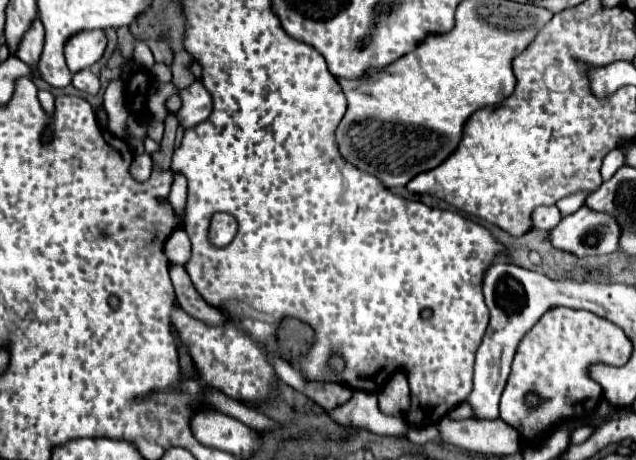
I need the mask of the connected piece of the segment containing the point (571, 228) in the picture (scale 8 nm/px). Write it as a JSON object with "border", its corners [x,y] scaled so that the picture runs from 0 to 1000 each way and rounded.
{"border":[[[915,448],[909,461],[881,478],[865,504],[865,522],[874,539],[906,557],[940,557],[972,543],[975,504],[965,470]]]}

